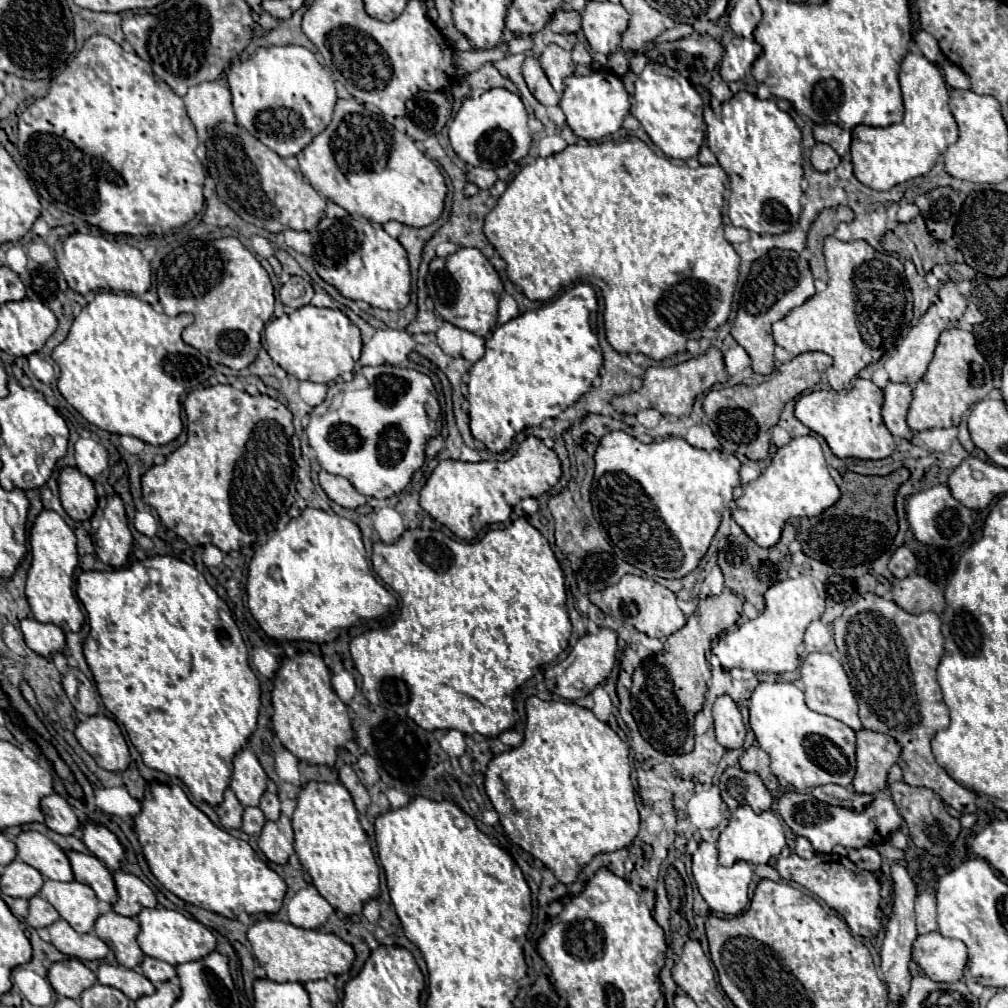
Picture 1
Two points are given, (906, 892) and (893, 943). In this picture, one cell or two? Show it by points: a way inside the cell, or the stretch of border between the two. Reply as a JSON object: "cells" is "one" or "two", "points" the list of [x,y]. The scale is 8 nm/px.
{"cells":"one","points":[[894,928]]}

